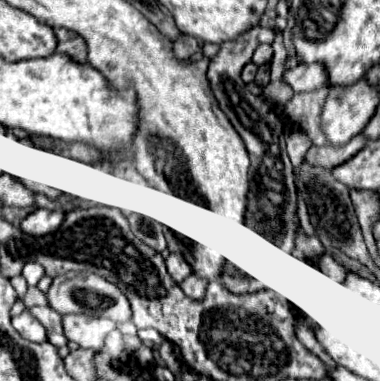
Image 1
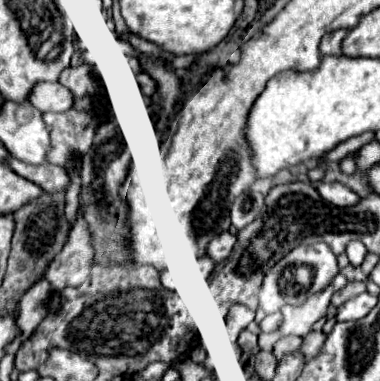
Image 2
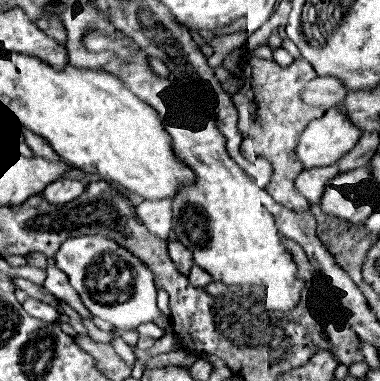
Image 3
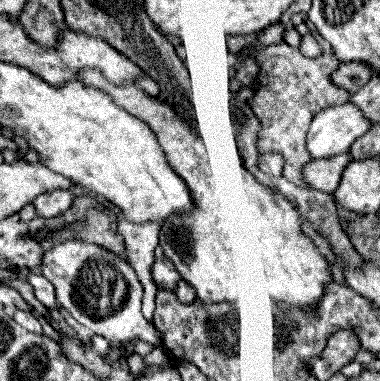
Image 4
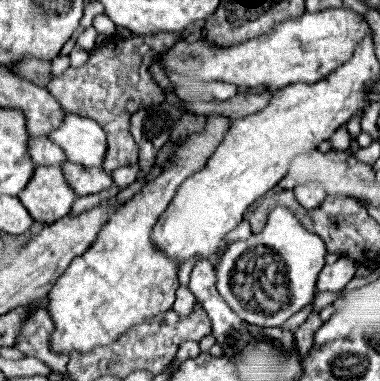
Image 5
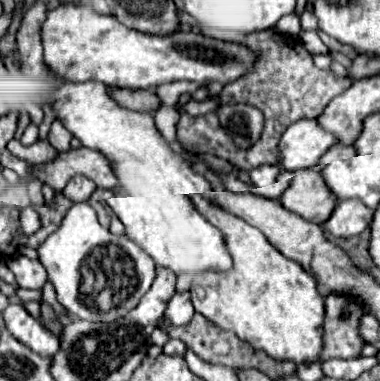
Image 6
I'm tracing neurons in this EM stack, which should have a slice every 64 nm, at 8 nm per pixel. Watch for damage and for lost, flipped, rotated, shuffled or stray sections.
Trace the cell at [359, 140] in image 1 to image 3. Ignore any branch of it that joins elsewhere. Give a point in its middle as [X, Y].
[311, 183]

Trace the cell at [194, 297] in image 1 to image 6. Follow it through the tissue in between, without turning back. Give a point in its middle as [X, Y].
[179, 311]

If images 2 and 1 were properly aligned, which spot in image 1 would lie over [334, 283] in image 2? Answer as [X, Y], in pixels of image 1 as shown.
[56, 305]

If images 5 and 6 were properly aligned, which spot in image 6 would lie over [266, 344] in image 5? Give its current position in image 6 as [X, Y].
[99, 345]

